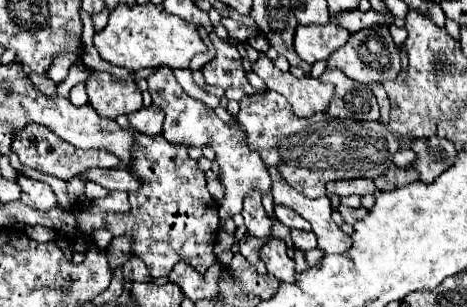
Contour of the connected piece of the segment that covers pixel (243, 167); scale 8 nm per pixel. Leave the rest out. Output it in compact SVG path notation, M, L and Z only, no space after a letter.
M167 66L159 68L159 72L149 76L147 82L149 82L149 94L153 96L153 104L165 112L163 136L169 142L189 142L189 146L199 146L199 148L207 144L213 148L215 162L223 172L223 186L225 186L225 198L219 208L221 218L231 218L233 214L241 212L243 198L251 190L259 190L263 194L271 192L271 178L267 166L261 162L259 154L247 150L247 144L243 142L243 134L239 134L239 124L235 122L235 118L231 124L225 124L209 106L205 106L195 98L189 98L177 84L173 72Z

